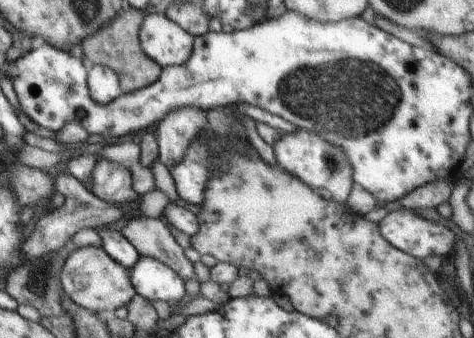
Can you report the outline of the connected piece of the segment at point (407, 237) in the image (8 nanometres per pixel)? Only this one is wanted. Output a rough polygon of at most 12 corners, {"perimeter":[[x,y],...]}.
{"perimeter":[[413,209],[379,221],[393,247],[416,257],[449,259],[458,240],[451,228]]}

